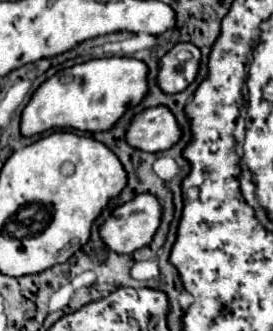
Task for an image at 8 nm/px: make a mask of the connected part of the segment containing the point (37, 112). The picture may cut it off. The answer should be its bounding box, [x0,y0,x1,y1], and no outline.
[21,58,149,136]

